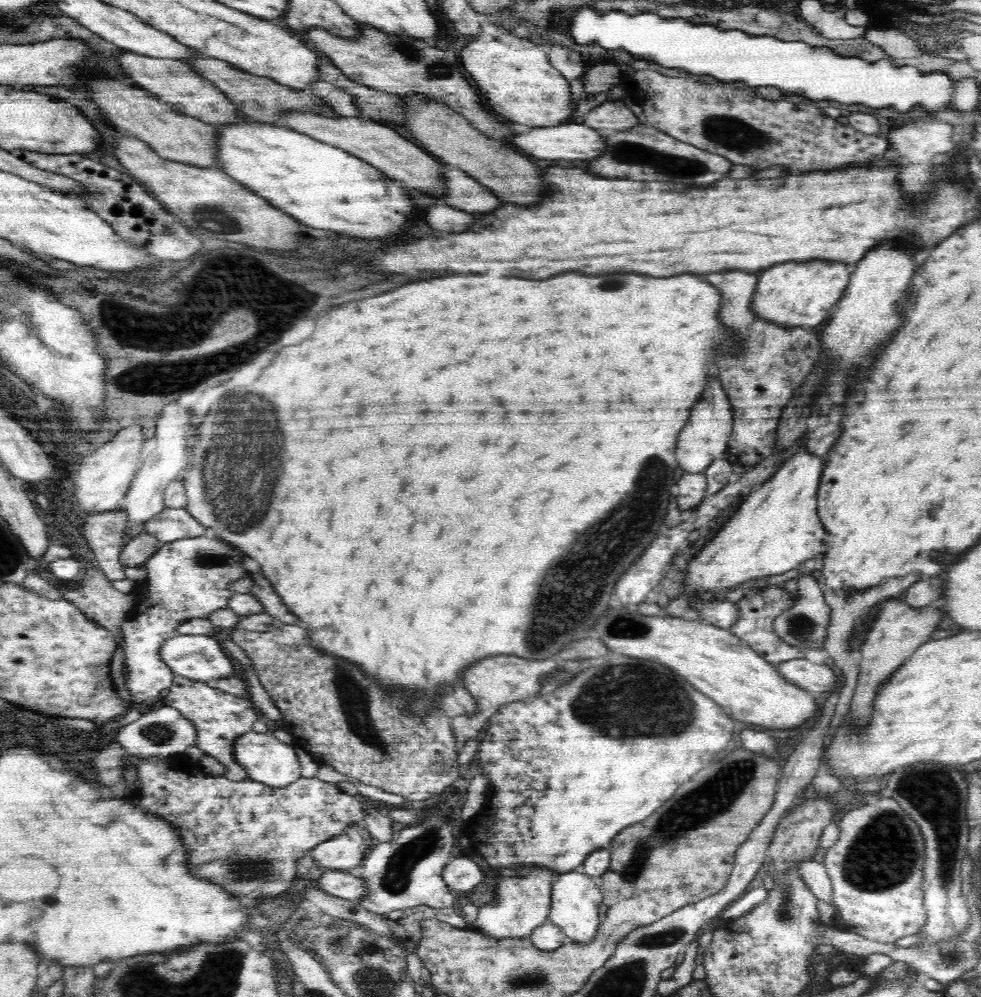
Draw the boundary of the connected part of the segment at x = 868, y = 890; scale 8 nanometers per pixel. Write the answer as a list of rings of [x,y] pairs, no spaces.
[[[857,794],[856,808],[837,822],[839,838],[827,848],[823,865],[831,880],[834,916],[844,928],[882,944],[919,932],[926,920],[923,905],[926,843],[920,826],[896,800],[878,794]]]

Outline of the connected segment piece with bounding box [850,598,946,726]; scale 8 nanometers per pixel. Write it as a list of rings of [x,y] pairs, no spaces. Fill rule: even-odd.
[[[942,598],[924,608],[911,608],[900,600],[886,600],[880,606],[878,618],[858,653],[860,671],[850,707],[854,726],[864,726],[868,722],[868,716],[872,714],[872,700],[876,698],[880,684],[884,684],[884,680],[888,680],[896,668],[900,668],[922,643],[930,640],[932,632],[945,618],[945,614],[940,612],[942,606],[946,606]]]

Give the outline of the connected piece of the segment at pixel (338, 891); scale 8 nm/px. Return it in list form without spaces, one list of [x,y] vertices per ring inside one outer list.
[[[329,870],[322,876],[318,888],[332,896],[358,901],[362,896],[368,896],[368,885],[360,876],[353,876],[348,871]]]

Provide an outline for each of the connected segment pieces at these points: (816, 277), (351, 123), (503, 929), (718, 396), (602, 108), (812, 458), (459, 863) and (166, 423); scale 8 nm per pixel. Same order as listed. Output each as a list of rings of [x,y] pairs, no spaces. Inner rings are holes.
[[[830,260],[786,262],[768,268],[760,278],[756,296],[752,296],[752,311],[758,317],[778,325],[812,328],[826,322],[833,306],[840,300],[848,286],[852,267]]]
[[[290,111],[281,116],[281,127],[311,136],[320,142],[344,149],[360,160],[378,168],[392,180],[402,180],[410,188],[420,188],[424,192],[442,194],[444,192],[443,176],[447,168],[444,163],[426,150],[397,134],[384,124],[366,120],[362,117],[328,117],[310,112]]]
[[[542,865],[519,868],[520,878],[504,877],[495,888],[495,901],[479,908],[471,928],[496,939],[530,938],[532,931],[547,921],[551,909],[552,876],[555,872]]]
[[[712,378],[708,388],[704,390],[704,396],[700,398],[700,404],[696,404],[696,408],[692,408],[692,416],[690,416],[688,424],[684,426],[684,430],[680,432],[675,454],[679,474],[703,473],[714,460],[727,452],[732,433],[733,412],[730,401],[723,386],[720,386],[720,382]]]
[[[607,100],[588,112],[584,124],[605,137],[613,132],[634,128],[643,122],[642,117],[637,117],[626,107],[624,100]]]
[[[800,447],[790,458],[783,461],[783,466],[756,492],[751,492],[748,498],[737,509],[732,517],[721,528],[717,536],[704,547],[689,562],[685,572],[684,583],[688,592],[691,592],[692,600],[701,602],[714,602],[720,597],[720,592],[734,590],[735,586],[750,580],[754,580],[788,572],[806,560],[816,558],[824,550],[824,526],[818,518],[816,508],[816,494],[818,484],[822,478],[824,460],[816,456],[806,447]]]
[[[464,854],[456,856],[445,866],[442,878],[452,890],[467,892],[484,882],[484,873],[473,861],[472,854]]]
[[[176,402],[168,404],[164,408],[164,418],[160,420],[158,428],[156,428],[156,450],[142,462],[138,476],[135,477],[135,482],[130,485],[128,493],[122,500],[121,509],[128,513],[127,536],[124,538],[124,546],[130,539],[134,539],[140,534],[144,534],[144,524],[146,519],[157,515],[161,510],[166,508],[164,505],[165,491],[168,484],[175,479],[180,479],[181,474],[186,469],[186,460],[180,460],[180,456],[184,456],[184,450],[188,448],[188,438],[192,430],[192,414],[186,408],[180,408]],[[148,470],[148,472],[144,472]]]

